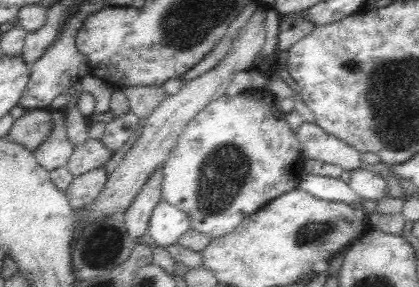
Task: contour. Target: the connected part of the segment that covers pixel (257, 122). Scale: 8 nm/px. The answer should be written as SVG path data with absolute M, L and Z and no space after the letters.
M251 89L237 97L219 98L198 112L179 136L177 146L163 166L160 198L180 208L189 217L194 231L212 239L227 236L267 202L298 185L304 170L299 139L286 114L277 110L275 101L275 96L264 89Z

